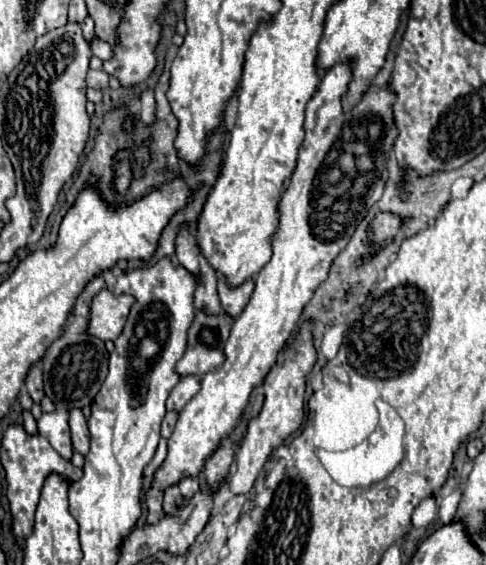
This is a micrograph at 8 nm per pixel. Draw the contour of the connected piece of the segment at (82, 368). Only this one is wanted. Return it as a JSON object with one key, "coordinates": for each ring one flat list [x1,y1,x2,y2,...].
{"coordinates":[[97,276,93,278,85,290,79,294,75,310,71,320,65,326,65,332,59,340,55,340,51,344,51,348,47,350,41,370,43,370,43,382,45,382,45,396,49,396,49,400,55,404,55,412,51,414,43,414,39,418,39,434,45,436,49,440,49,444,65,458,71,460,73,456,73,446,71,446,71,432,69,432,69,412,71,408,83,408,89,406,93,402,93,396,99,392,101,388,101,380,105,380,107,376,107,362,109,362,109,352,105,348,105,344,87,334,89,330,89,304,93,300,93,296,105,286,103,278]]}

